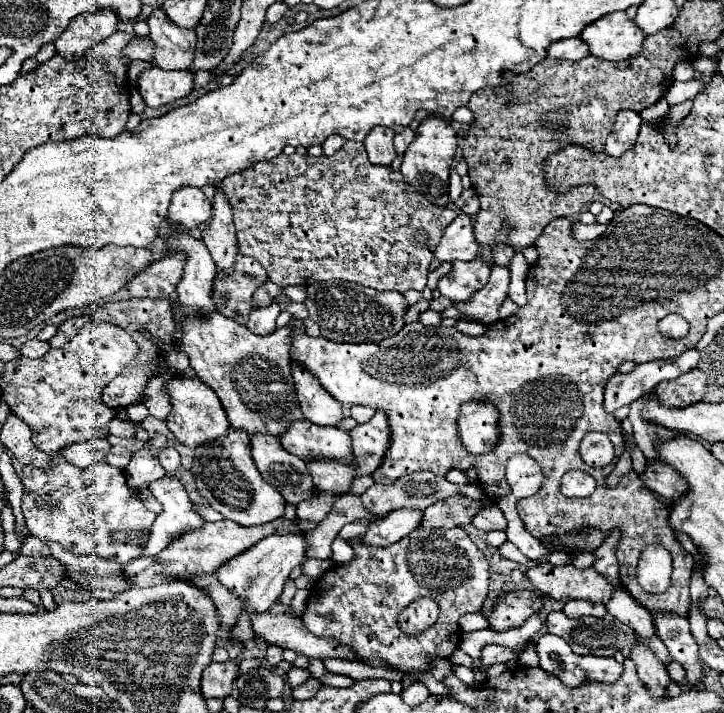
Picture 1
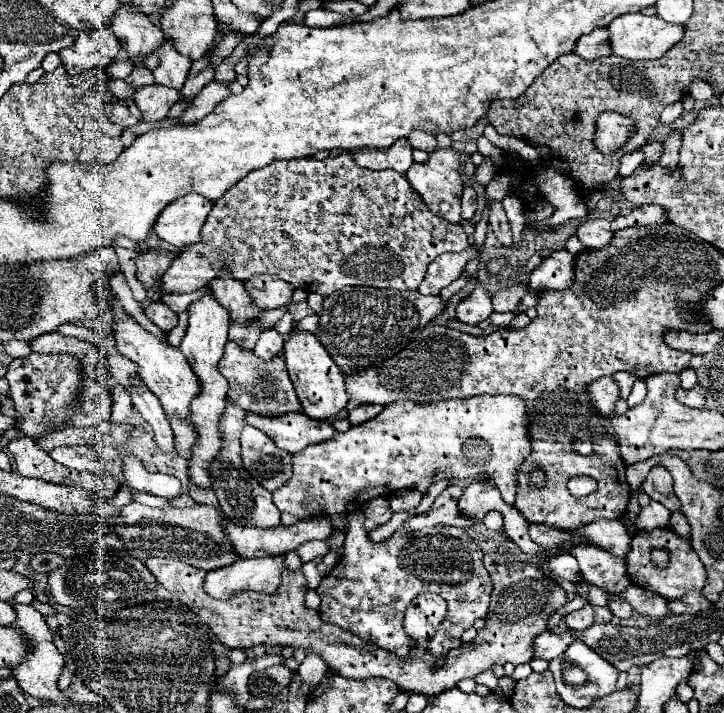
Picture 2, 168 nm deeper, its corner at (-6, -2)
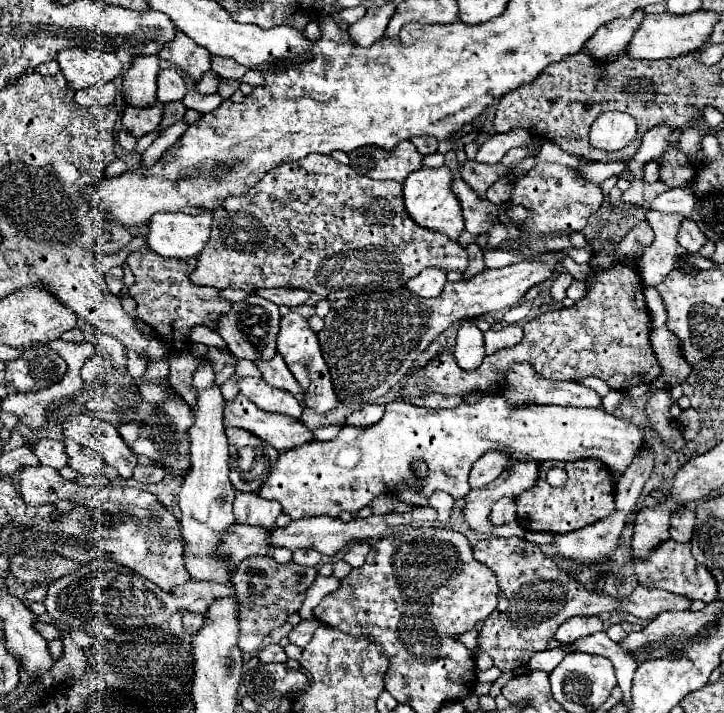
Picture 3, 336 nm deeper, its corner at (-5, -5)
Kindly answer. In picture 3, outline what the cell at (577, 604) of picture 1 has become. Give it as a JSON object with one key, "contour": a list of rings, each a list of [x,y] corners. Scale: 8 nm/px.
{"contour":[[[573,617],[571,621],[565,621],[553,635],[555,641],[559,641],[561,645],[573,643],[581,637],[587,637],[591,633],[597,633],[603,629],[603,623],[599,617]]]}

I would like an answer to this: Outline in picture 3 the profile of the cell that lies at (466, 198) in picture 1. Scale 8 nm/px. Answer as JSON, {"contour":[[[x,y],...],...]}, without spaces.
{"contour":[[[453,179],[451,189],[459,199],[459,205],[463,209],[465,229],[471,235],[475,235],[475,237],[483,235],[491,229],[491,225],[495,225],[499,221],[499,217],[497,217],[499,207],[487,199],[481,199],[463,179]]]}

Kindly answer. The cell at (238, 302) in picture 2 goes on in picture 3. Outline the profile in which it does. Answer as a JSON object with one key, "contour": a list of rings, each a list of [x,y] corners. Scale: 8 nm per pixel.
{"contour":[[[245,299],[239,303],[233,303],[231,313],[227,317],[219,319],[219,335],[225,339],[229,351],[237,359],[273,359],[275,357],[275,339],[279,333],[279,309],[275,303],[265,299]]]}

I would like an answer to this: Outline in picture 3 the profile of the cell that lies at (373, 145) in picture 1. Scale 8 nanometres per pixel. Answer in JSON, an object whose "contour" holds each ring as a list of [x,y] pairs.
{"contour":[[[401,141],[391,151],[367,145],[349,153],[349,157],[355,173],[377,181],[391,179],[403,183],[409,173],[423,167],[423,155],[411,145],[411,141]]]}

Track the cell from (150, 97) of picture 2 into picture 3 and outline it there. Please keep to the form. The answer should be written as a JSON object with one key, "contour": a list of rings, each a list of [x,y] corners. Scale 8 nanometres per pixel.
{"contour":[[[155,103],[155,107],[151,107],[151,109],[125,107],[123,117],[121,117],[121,125],[125,131],[129,131],[133,137],[139,139],[159,127],[161,115],[163,115],[163,105],[159,105],[159,103]]]}

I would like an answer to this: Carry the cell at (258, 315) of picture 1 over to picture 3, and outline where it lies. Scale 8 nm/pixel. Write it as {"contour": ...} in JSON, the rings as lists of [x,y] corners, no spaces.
{"contour":[[[275,355],[271,361],[267,361],[267,365],[257,365],[257,367],[263,373],[263,379],[271,387],[281,389],[281,391],[289,391],[303,405],[303,389],[299,387],[299,383],[295,381],[295,377],[291,375],[291,371],[287,369],[285,361],[279,355]]]}

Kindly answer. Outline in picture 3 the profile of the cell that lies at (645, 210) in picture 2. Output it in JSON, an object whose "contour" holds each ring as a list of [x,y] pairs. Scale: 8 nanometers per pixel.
{"contour":[[[685,219],[679,229],[679,245],[689,253],[699,253],[705,243],[707,243],[707,237],[699,233],[699,227],[691,219]]]}

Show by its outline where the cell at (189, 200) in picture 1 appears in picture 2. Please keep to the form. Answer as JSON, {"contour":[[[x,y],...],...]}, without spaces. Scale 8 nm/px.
{"contour":[[[186,194],[166,206],[156,220],[156,234],[176,246],[186,248],[200,240],[200,230],[212,210],[212,202],[200,194]]]}

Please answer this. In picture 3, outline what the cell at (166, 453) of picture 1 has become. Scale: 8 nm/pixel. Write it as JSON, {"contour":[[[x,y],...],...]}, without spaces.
{"contour":[[[95,329],[95,335],[97,335],[99,345],[101,345],[103,349],[107,349],[107,353],[113,357],[113,361],[115,361],[115,371],[117,371],[119,375],[123,375],[123,373],[125,373],[123,343],[121,343],[119,339],[115,339],[115,337],[111,337],[111,335],[107,335],[107,333],[103,333],[103,331],[99,331],[99,329]]]}

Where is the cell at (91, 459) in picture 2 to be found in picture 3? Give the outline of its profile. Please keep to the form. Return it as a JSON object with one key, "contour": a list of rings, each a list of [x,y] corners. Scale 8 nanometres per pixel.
{"contour":[[[39,439],[37,443],[29,445],[31,451],[37,455],[41,465],[63,469],[67,465],[67,453],[63,453],[63,443],[55,439]]]}

